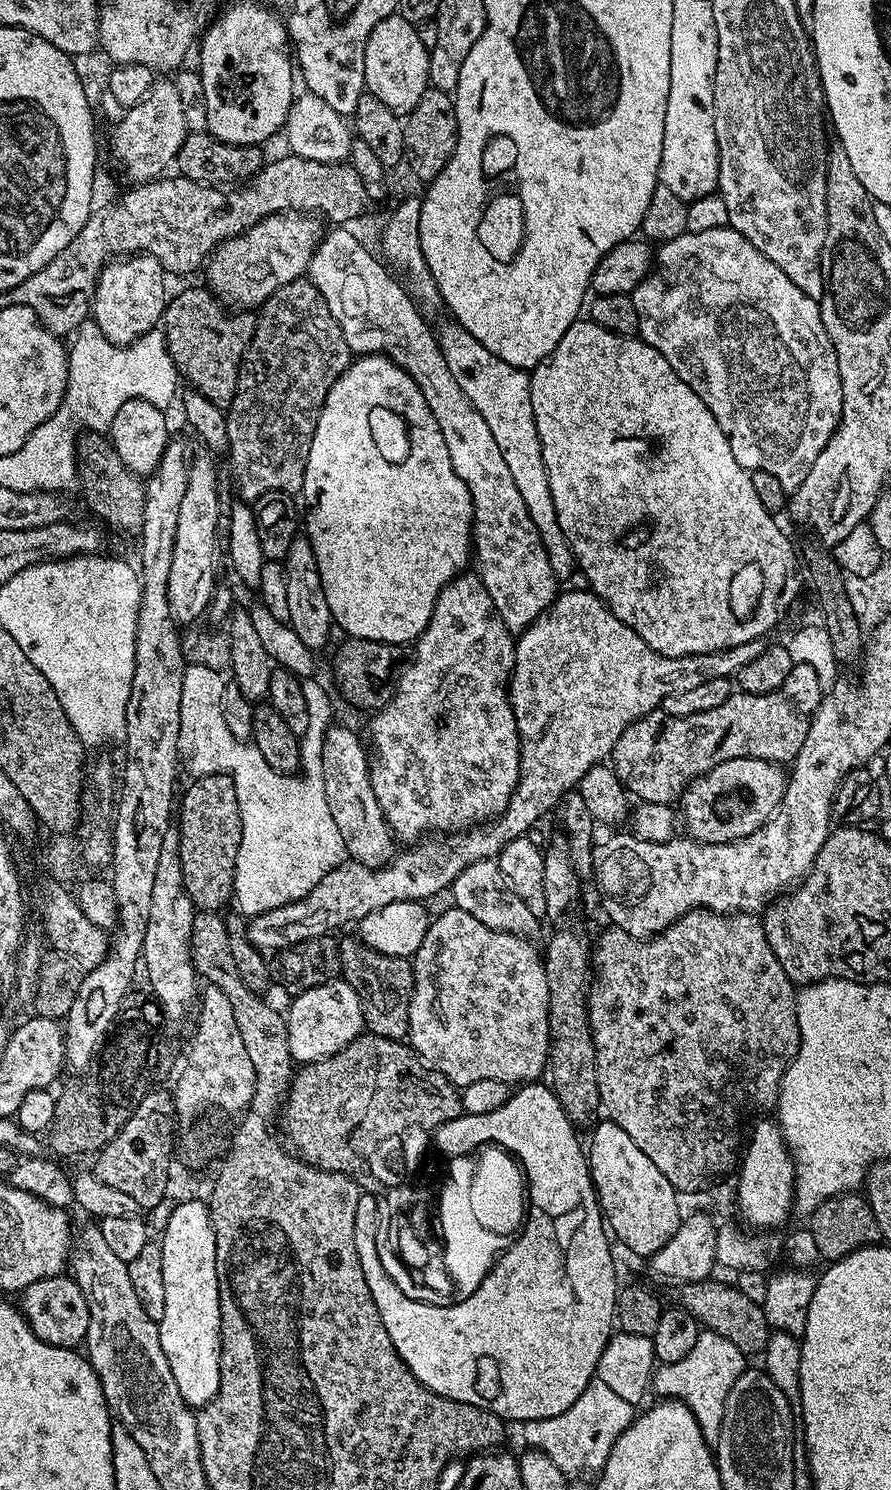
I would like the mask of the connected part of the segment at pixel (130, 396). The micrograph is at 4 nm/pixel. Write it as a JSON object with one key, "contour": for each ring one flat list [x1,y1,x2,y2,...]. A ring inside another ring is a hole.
{"contour":[[159,327,147,329,141,335,144,337,130,348,114,348,107,335,91,331,81,331,75,337,77,340,73,342,72,348,70,344,67,349,68,374,71,383,80,383,84,391,91,395,100,412,116,416,118,410,122,410,122,406,131,400,145,400,159,408,171,409,172,399,176,400,178,396,178,367,168,352,165,333]]}

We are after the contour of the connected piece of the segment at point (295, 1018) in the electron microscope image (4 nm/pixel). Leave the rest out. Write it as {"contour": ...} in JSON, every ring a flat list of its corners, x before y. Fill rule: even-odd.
{"contour":[[343,978,327,980,322,986,297,992,291,999,292,1005,288,1012,286,1008,288,1041,293,1061,301,1065,320,1064,326,1058,338,1054,350,1041,365,1031,365,1005,361,996]]}

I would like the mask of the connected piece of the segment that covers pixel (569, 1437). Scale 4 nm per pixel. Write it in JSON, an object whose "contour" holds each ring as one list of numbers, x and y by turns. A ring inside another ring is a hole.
{"contour":[[593,1377,584,1391,582,1400,577,1401,570,1411,555,1415,554,1418,538,1419,527,1421,524,1425,525,1442,544,1452,547,1458,560,1470,566,1474,576,1473,582,1461,585,1460,588,1450,592,1444,582,1438,582,1418,584,1418,584,1428,590,1432,593,1429,600,1429,610,1423,615,1422,619,1431,624,1431,629,1427,636,1416,635,1405,626,1402,614,1394,606,1382],[582,1417,582,1418,581,1418]]}

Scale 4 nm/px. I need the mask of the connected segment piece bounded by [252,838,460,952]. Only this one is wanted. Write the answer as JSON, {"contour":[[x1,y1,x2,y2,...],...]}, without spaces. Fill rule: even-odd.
{"contour":[[430,838,428,842,422,842,420,844,414,845,411,850,404,850,398,853,390,863,388,863,385,867,378,866,376,868,372,868,358,860,351,860,347,859,341,861,339,864,332,868,327,874,325,874,322,878,322,881,318,882,318,885,314,886,314,890,310,892,308,896,300,897,298,900,294,901,294,903,288,903,286,906,276,907,272,911,264,912,263,915,255,917,252,922,253,931,261,932,260,940,258,938,258,946,261,951,269,952,268,950,274,950,274,952,281,951,283,949,288,948,290,945,296,945,298,942,305,941,306,938,318,937,318,936,325,936,329,932,335,931,336,927,346,923,354,914,356,917,360,918,360,920,367,919,367,916,372,913,376,909,381,909,382,906,389,905,390,902,398,901,398,900,418,900,418,901,425,901,426,898,446,889,448,890,451,887,455,880,459,877,460,871,458,872,459,863,455,861,453,853,450,849,450,844,448,848,447,839,444,838],[436,862,442,862,442,868,438,870,438,866]]}

